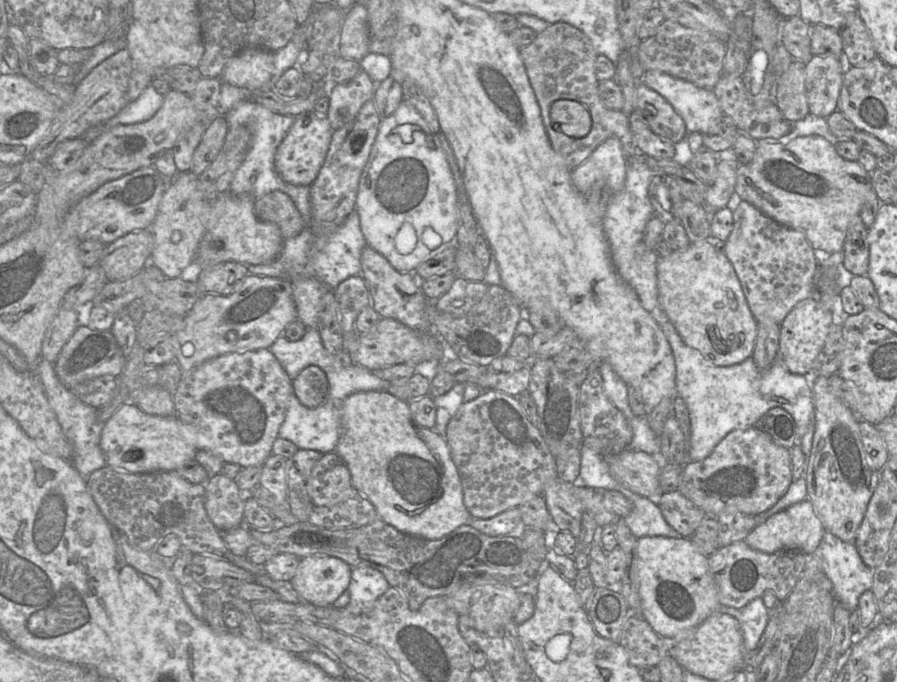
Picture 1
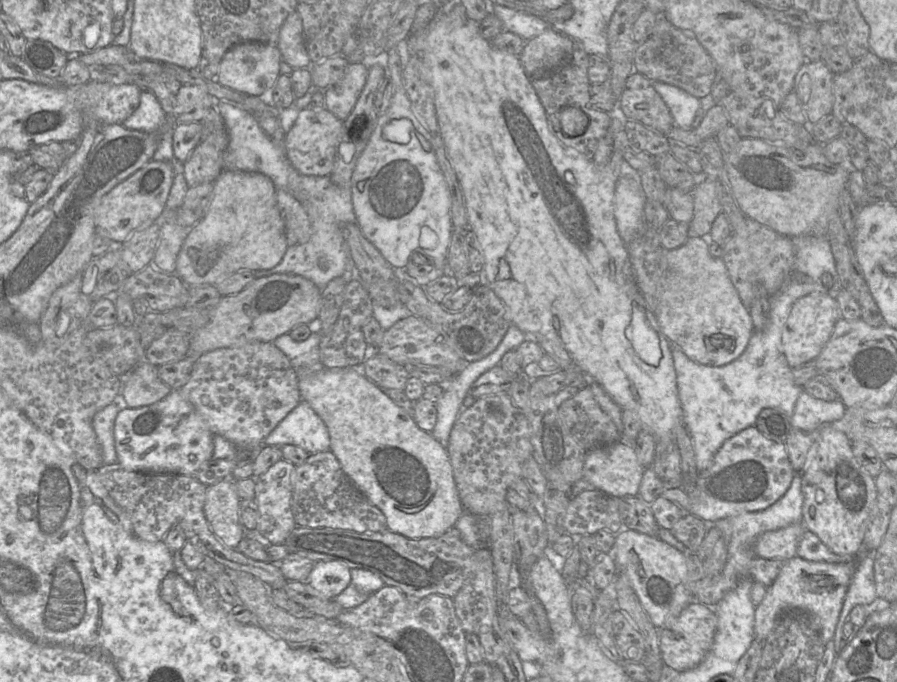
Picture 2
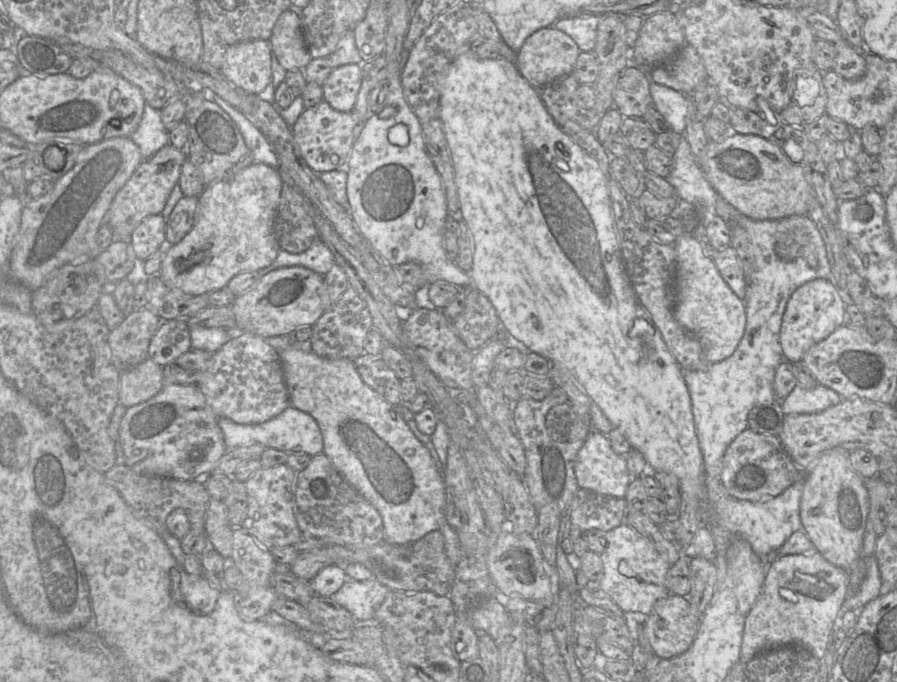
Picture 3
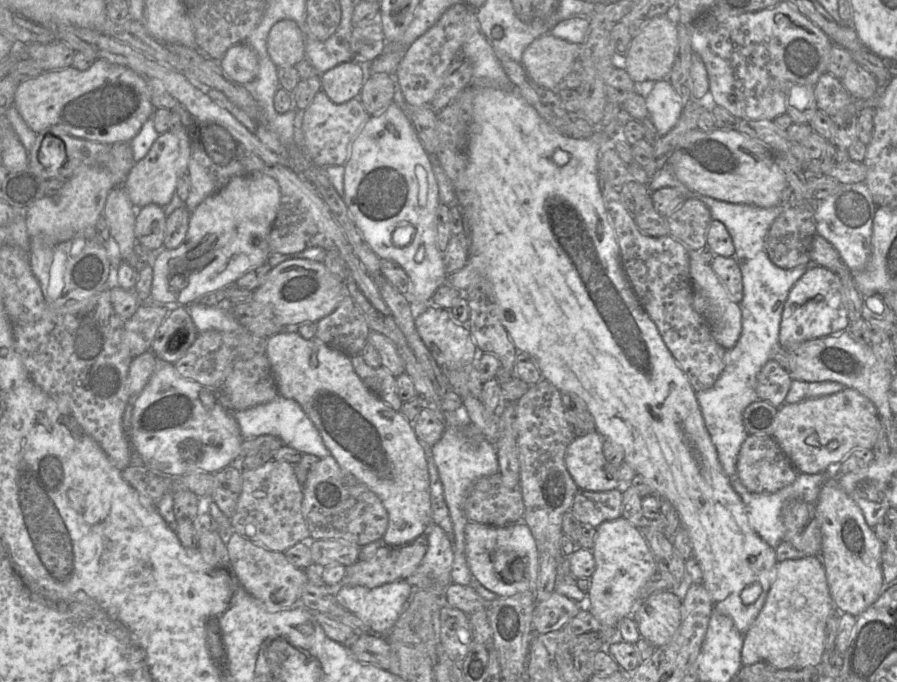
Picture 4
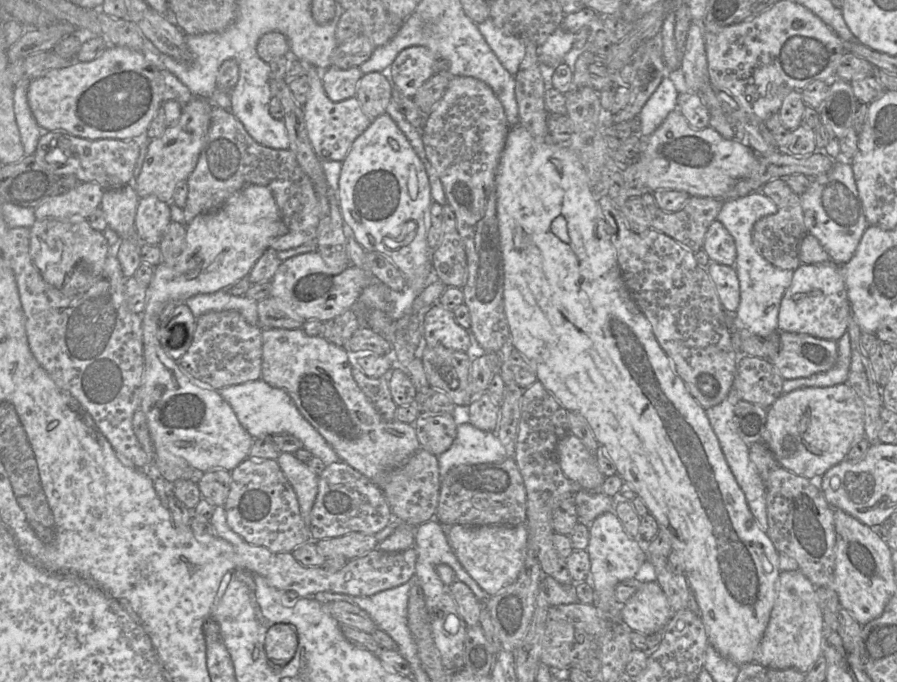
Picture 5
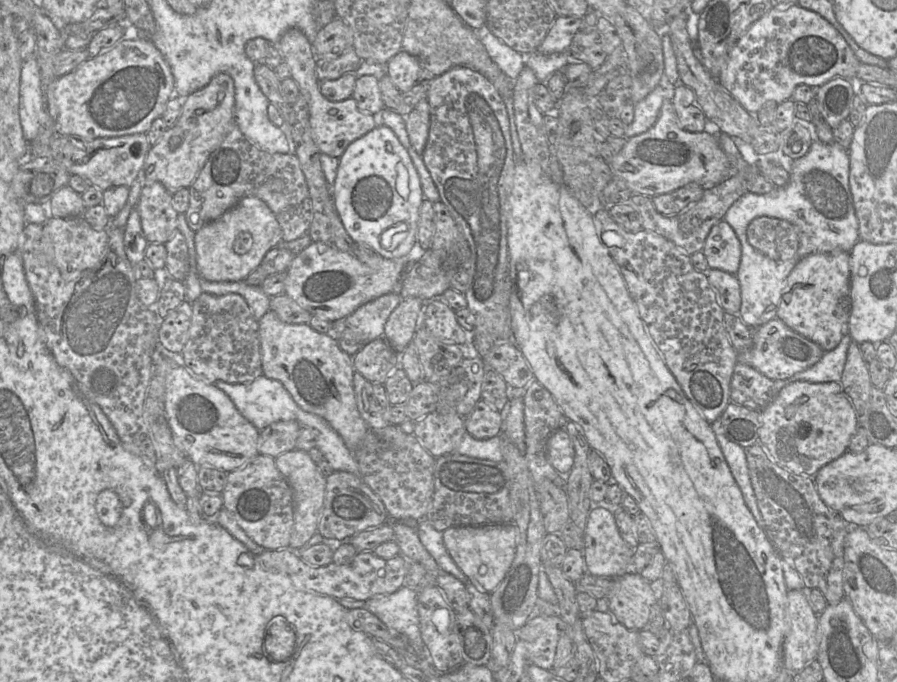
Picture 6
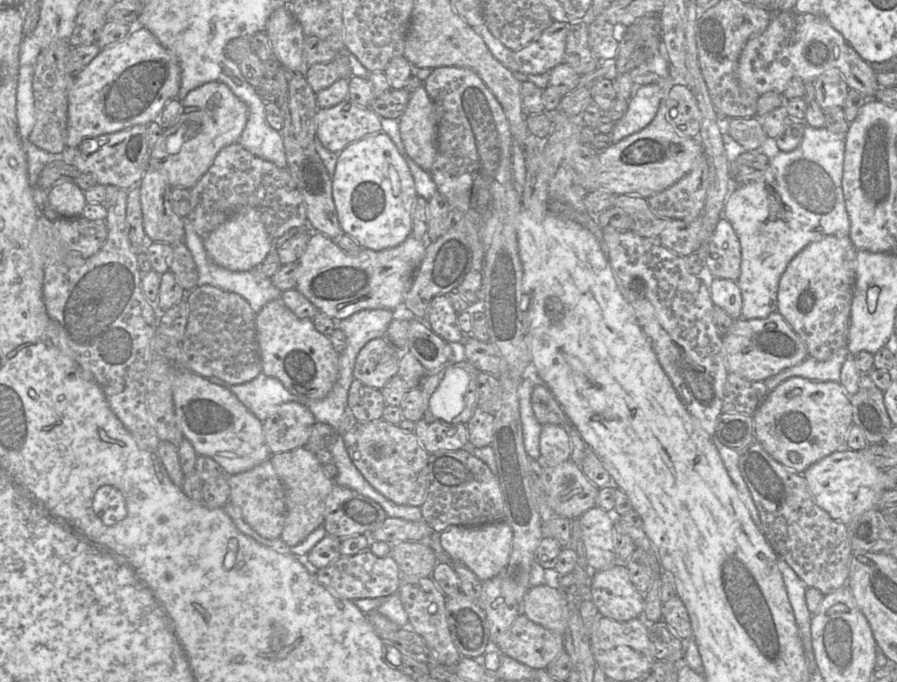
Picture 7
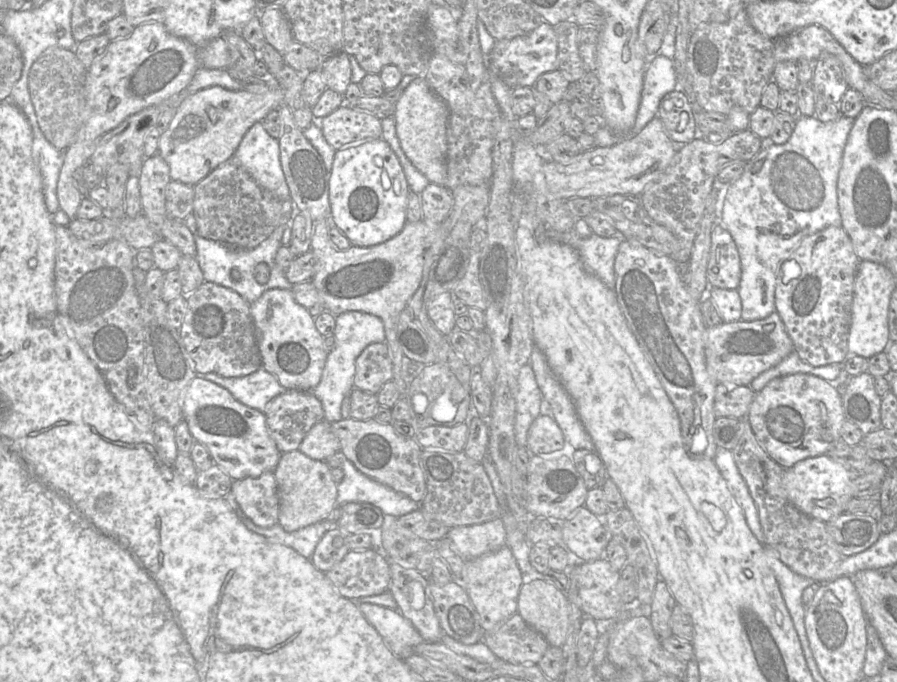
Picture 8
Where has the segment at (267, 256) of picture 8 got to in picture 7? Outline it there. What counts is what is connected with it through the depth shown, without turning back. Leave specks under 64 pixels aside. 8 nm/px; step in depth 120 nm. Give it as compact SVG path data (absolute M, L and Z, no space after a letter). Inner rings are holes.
M187 217L183 218L185 231L184 243L191 252L198 271L198 286L211 285L224 291L234 292L242 296L257 314L267 303L281 297L282 291L276 288L270 278L267 278L260 268L249 271L230 271L217 265L207 254L203 239L194 231Z

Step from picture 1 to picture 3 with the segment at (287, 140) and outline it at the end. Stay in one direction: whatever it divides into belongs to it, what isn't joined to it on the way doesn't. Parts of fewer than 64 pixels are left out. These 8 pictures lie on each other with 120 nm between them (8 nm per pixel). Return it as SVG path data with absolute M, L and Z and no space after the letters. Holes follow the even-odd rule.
M323 99L301 113L292 131L302 158L313 172L320 174L340 169L348 175L349 156L363 126L364 123L358 124L358 117L353 111L337 111Z

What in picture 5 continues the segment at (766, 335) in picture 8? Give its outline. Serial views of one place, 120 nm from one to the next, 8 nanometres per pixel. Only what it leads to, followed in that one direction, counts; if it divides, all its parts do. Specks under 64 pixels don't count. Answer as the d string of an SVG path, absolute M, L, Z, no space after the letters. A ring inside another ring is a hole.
M779 330L766 339L778 341L778 352L770 361L787 380L827 371L838 357L837 341L834 340Z

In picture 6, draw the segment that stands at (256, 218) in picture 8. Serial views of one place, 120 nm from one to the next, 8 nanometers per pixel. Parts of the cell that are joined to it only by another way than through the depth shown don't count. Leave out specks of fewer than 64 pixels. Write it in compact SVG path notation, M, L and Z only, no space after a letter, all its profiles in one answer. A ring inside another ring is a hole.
M235 121L188 189L189 207L184 215L194 232L221 217L245 196L255 196L267 204L282 229L282 240L286 242L308 233L313 219L312 201L298 157L260 149L243 135Z

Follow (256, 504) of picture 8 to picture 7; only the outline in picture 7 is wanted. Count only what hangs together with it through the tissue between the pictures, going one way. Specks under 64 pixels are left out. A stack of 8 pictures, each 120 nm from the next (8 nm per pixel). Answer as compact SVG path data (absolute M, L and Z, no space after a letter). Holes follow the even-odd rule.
M270 459L254 468L228 476L230 499L242 513L246 523L260 536L276 539L281 536L286 518L285 489Z

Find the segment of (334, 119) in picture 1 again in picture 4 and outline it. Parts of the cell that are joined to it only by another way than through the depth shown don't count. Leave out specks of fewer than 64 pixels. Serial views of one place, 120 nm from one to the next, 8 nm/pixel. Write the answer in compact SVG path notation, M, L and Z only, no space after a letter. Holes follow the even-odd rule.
M343 62L320 75L322 90L335 104L359 98L364 82L371 75L371 62Z

